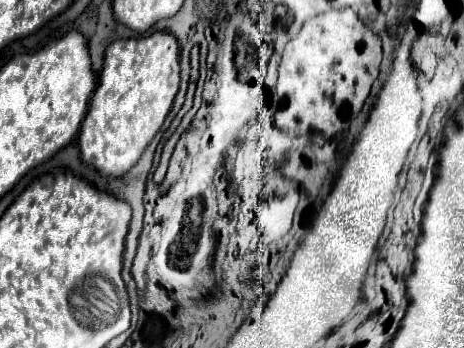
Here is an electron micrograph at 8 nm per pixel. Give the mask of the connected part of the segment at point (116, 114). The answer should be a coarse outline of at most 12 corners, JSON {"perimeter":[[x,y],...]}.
{"perimeter":[[169,33],[117,39],[79,153],[125,175],[179,89]]}

